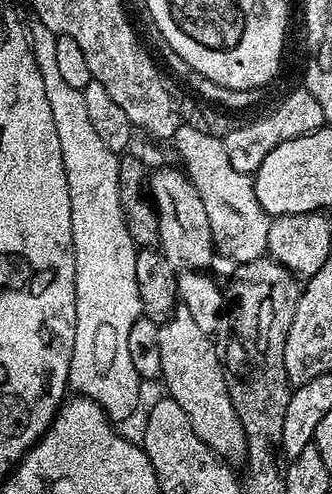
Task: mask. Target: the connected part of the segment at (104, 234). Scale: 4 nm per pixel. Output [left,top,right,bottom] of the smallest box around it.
[28,20,142,424]

